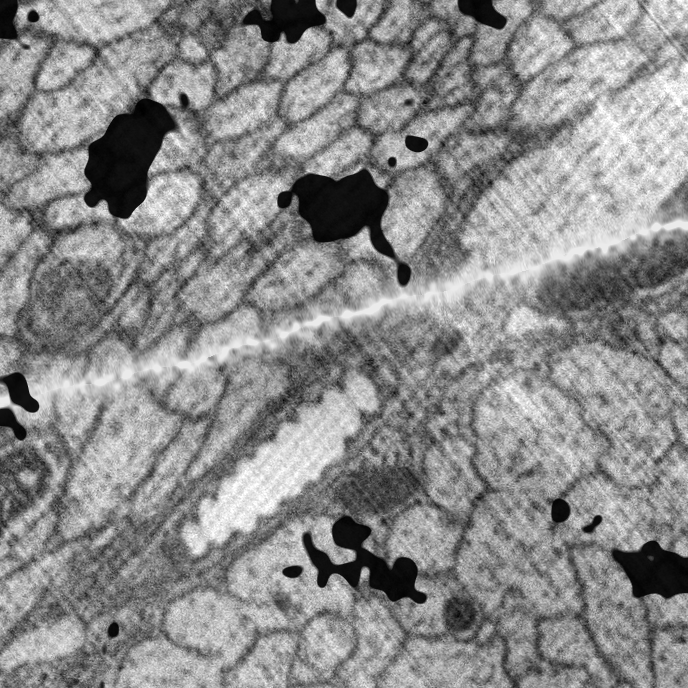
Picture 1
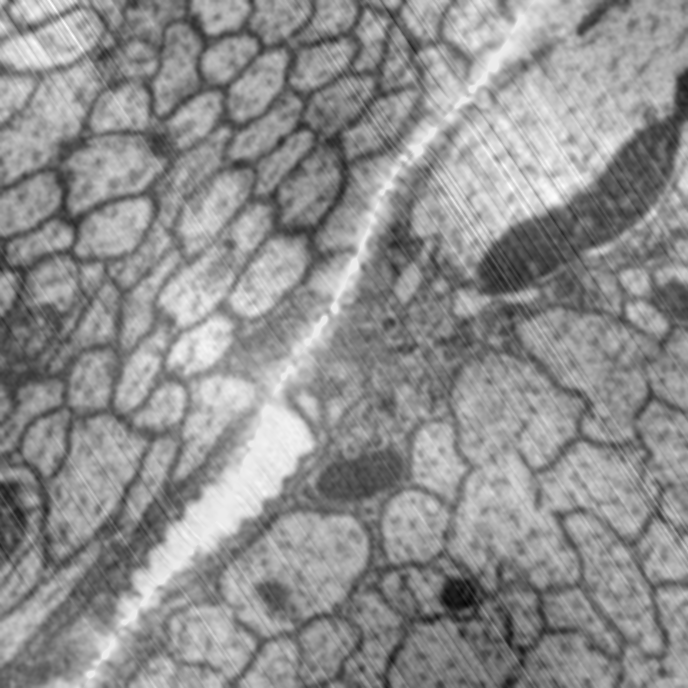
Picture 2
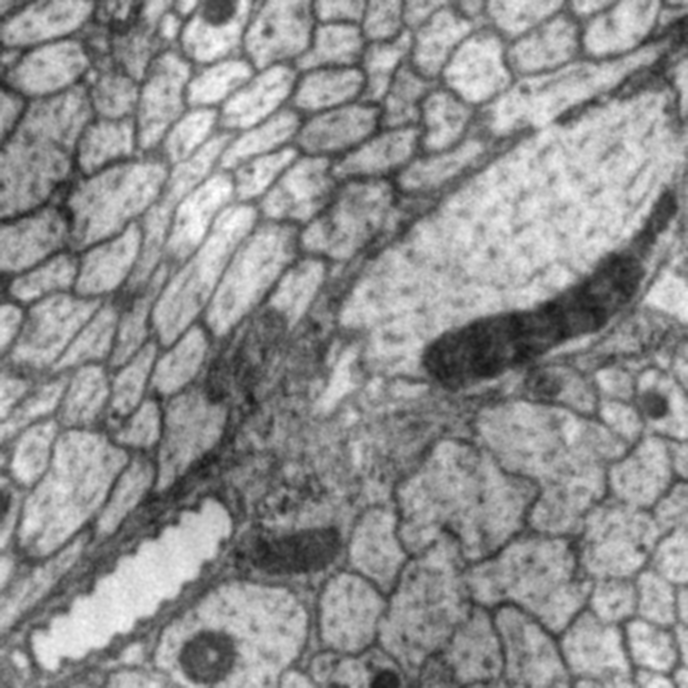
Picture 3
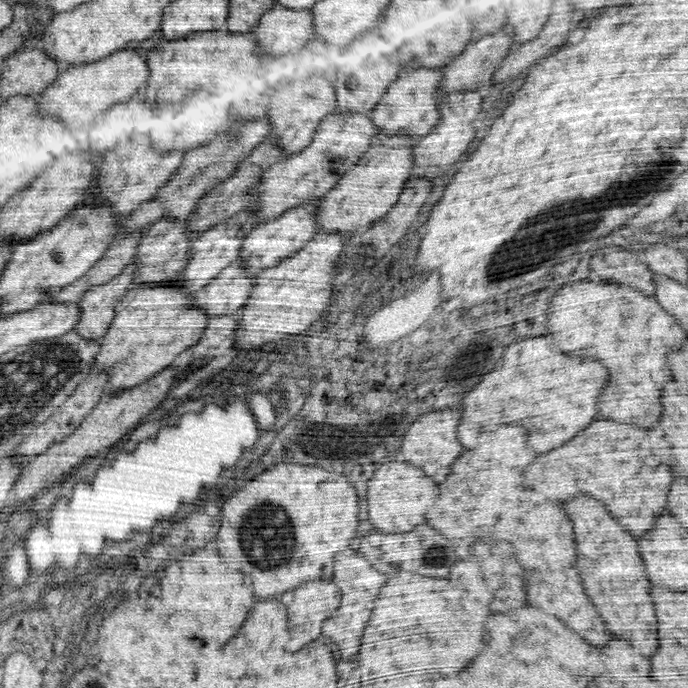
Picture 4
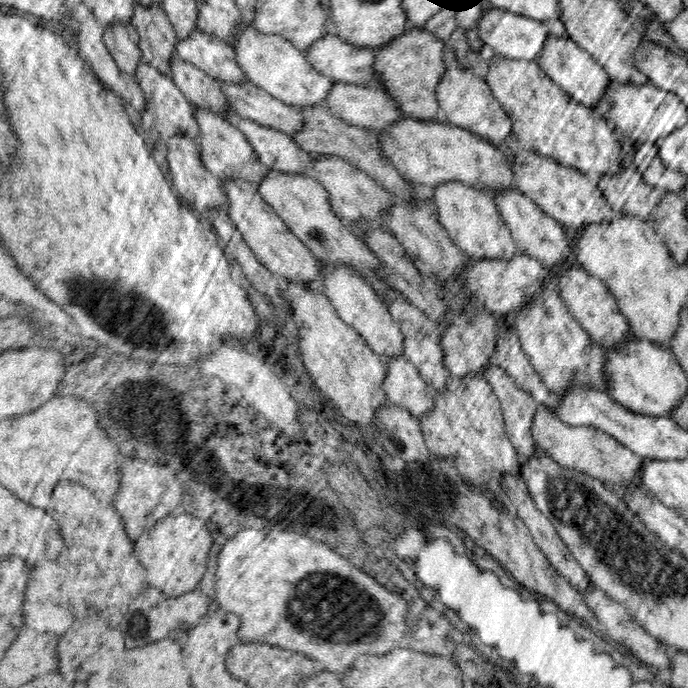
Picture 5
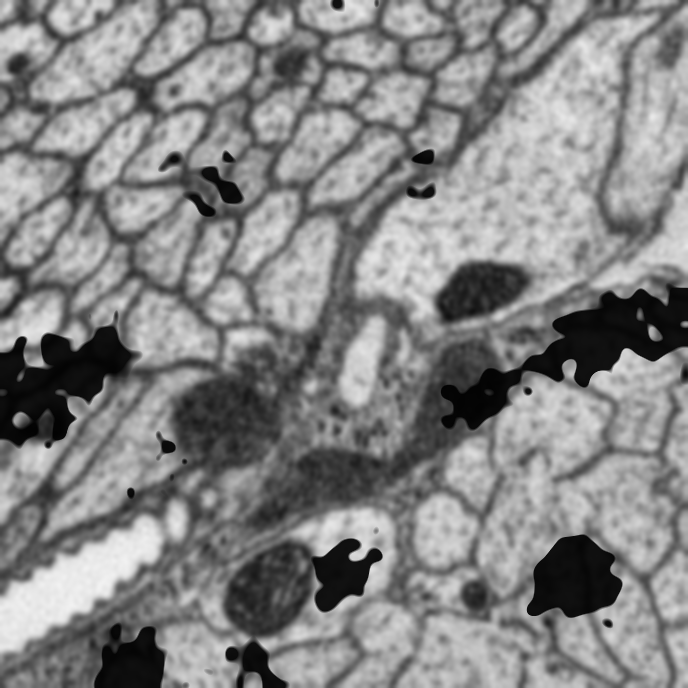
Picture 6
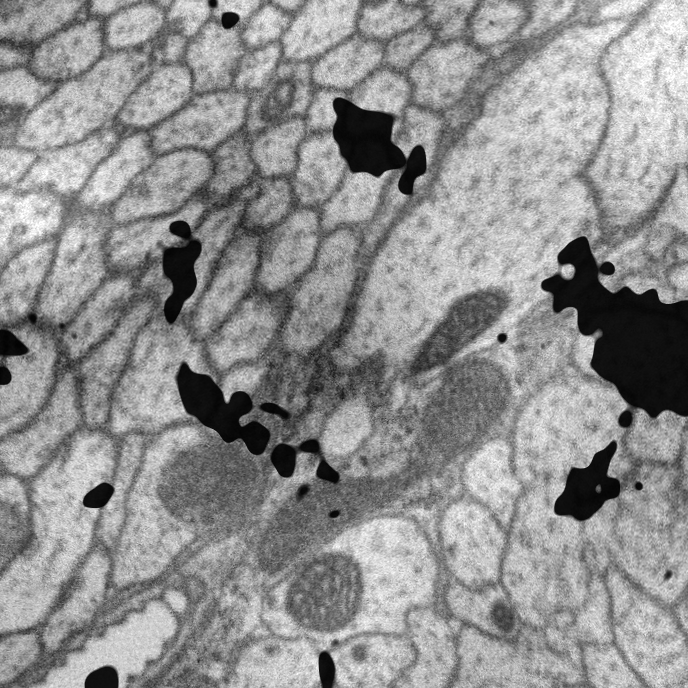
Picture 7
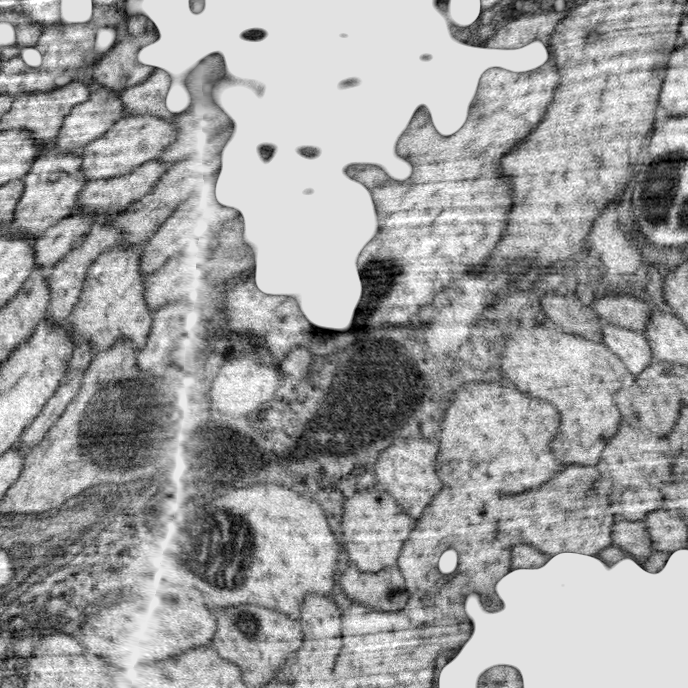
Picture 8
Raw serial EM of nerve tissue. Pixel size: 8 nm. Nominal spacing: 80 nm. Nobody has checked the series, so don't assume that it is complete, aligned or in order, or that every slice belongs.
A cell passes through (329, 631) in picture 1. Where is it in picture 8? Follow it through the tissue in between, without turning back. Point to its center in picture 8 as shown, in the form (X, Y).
(257, 640)

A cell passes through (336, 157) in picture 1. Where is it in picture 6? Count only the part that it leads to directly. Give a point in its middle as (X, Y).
(344, 84)

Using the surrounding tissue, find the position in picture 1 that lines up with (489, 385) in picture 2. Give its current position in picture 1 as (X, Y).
(522, 414)

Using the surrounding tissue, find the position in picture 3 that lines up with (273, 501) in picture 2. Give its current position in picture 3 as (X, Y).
(211, 568)

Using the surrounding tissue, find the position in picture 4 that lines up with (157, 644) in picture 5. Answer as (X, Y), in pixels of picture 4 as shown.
(415, 577)

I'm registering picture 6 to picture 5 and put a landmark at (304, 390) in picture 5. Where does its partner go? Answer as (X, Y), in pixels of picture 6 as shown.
(334, 336)

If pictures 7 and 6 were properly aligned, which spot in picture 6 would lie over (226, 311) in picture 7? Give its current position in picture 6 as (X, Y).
(218, 274)

